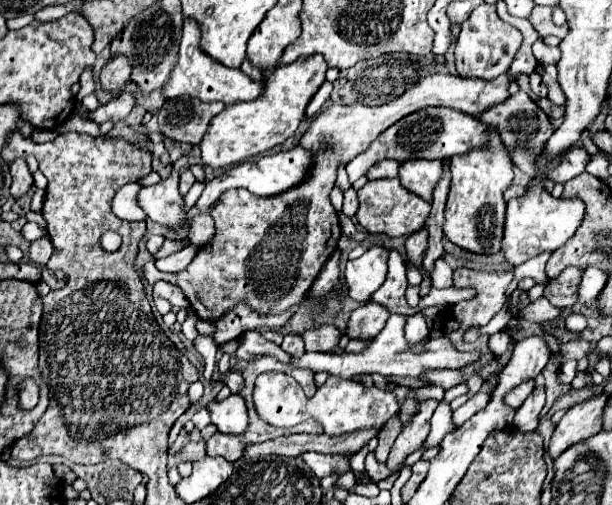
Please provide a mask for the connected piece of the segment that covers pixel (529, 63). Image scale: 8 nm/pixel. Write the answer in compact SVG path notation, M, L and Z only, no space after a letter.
M526 41L526 51L516 53L514 63L510 65L508 75L510 75L512 79L514 79L518 73L530 75L530 73L534 71L534 67L536 67L536 59L534 59L534 55L532 55L532 41Z

